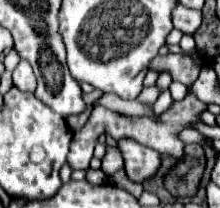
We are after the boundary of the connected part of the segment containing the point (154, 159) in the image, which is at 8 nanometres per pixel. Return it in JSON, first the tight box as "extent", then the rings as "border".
{"extent":[116,138,160,182],"border":[[[132,138],[116,140],[118,148],[124,158],[124,170],[134,182],[144,182],[146,178],[154,176],[160,166],[160,154],[148,146],[138,144]]]}

